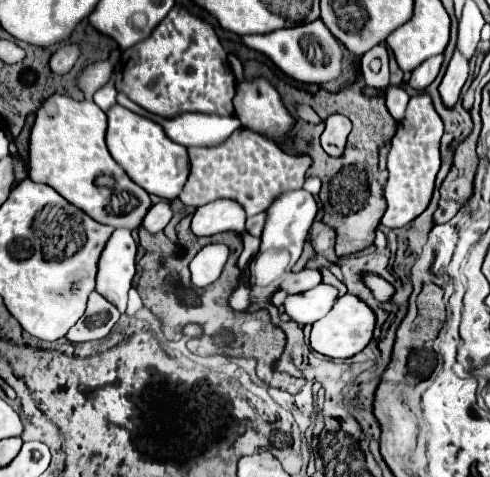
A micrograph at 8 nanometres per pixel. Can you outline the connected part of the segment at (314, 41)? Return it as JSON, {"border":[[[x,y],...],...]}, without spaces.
{"border":[[[321,19],[291,29],[271,31],[267,35],[247,35],[243,37],[243,43],[249,49],[267,55],[285,75],[299,83],[325,85],[329,81],[335,81],[345,69],[345,47],[333,37],[333,33],[325,27]]]}

